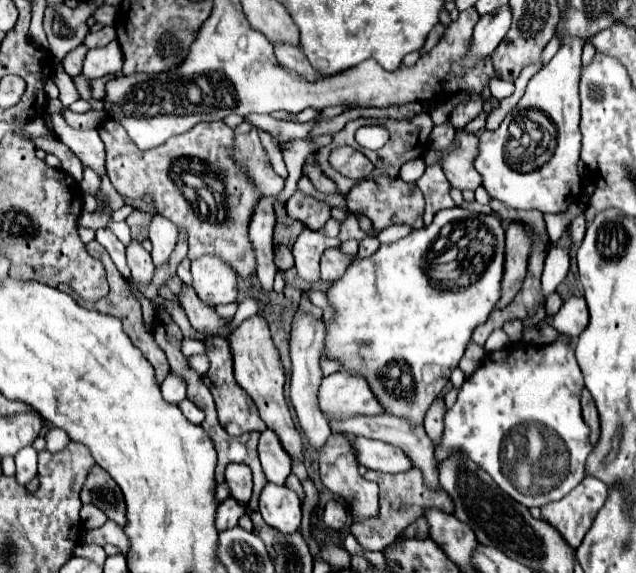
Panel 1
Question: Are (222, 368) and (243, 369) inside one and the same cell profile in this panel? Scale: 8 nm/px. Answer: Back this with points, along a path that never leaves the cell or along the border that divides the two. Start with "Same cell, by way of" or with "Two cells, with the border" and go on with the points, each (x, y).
Two cells, with the border (228, 340), (231, 354), (233, 355), (236, 381), (254, 400), (260, 417), (266, 423), (267, 428)

